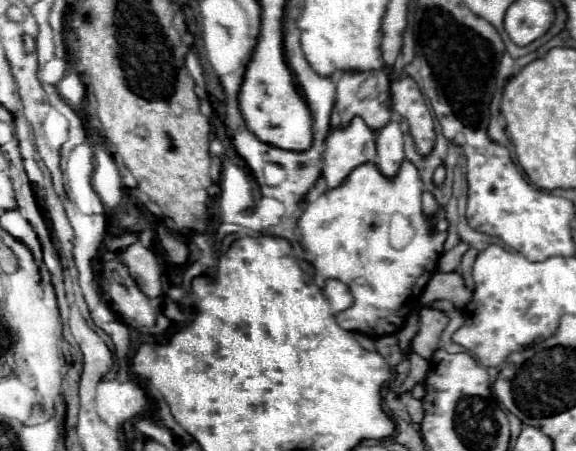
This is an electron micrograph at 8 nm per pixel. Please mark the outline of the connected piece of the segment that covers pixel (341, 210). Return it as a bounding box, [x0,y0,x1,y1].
[299,161,447,339]

